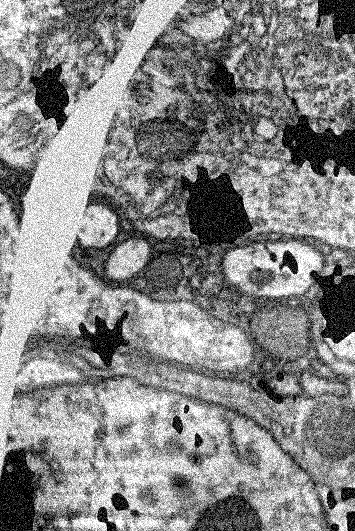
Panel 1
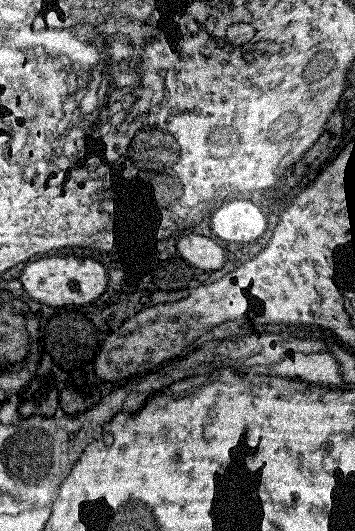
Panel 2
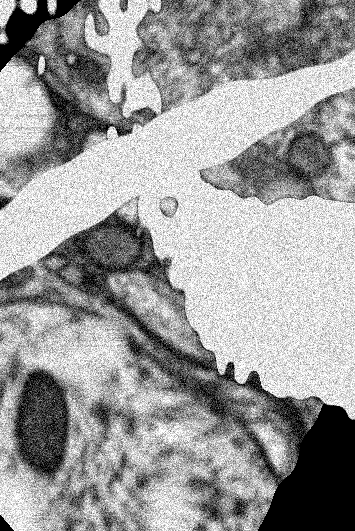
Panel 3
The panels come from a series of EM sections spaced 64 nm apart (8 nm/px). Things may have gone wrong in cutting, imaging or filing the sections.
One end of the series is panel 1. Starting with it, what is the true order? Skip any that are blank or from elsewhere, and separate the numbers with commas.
1, 2, 3

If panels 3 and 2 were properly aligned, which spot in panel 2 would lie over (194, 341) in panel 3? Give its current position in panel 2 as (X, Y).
(172, 335)

